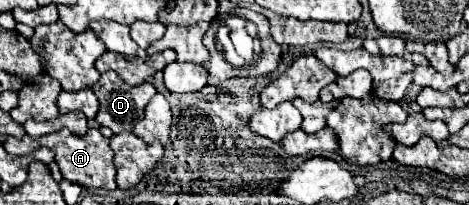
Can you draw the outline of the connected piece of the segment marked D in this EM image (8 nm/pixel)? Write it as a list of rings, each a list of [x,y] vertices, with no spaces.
[[[114,71],[102,73],[98,83],[92,85],[92,91],[100,101],[96,121],[102,127],[108,127],[112,133],[132,131],[134,123],[142,119],[144,107],[156,93],[154,85],[142,83],[132,87],[124,83]]]

